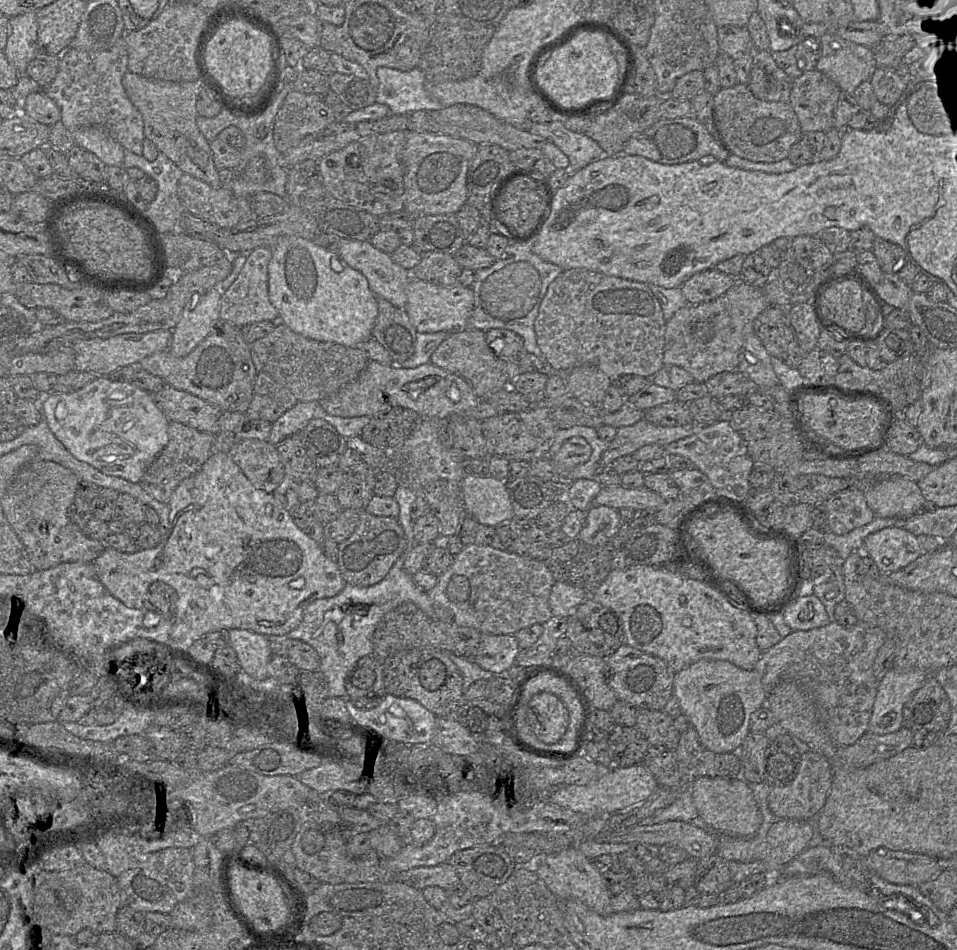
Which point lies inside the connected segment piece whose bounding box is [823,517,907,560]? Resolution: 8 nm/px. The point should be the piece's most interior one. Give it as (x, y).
(845, 544)

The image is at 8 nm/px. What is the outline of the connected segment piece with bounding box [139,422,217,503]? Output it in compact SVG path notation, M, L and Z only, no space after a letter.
M170 422L168 443L145 471L139 484L158 502L169 503L175 488L183 480L198 473L215 452L217 452L215 435L198 431L178 422Z

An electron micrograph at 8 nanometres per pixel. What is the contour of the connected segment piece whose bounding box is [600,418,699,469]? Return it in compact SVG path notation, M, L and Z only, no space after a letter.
M643 418L633 425L620 427L601 456L600 469L611 465L619 457L632 455L645 445L657 444L666 447L692 435L698 430L698 426L694 422L682 426L658 426Z

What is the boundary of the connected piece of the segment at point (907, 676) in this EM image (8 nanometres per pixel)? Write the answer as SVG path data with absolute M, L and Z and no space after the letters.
M894 668L889 669L879 682L875 696L868 731L878 735L896 732L902 725L903 707L912 693L918 690L930 674L921 670L899 672Z

